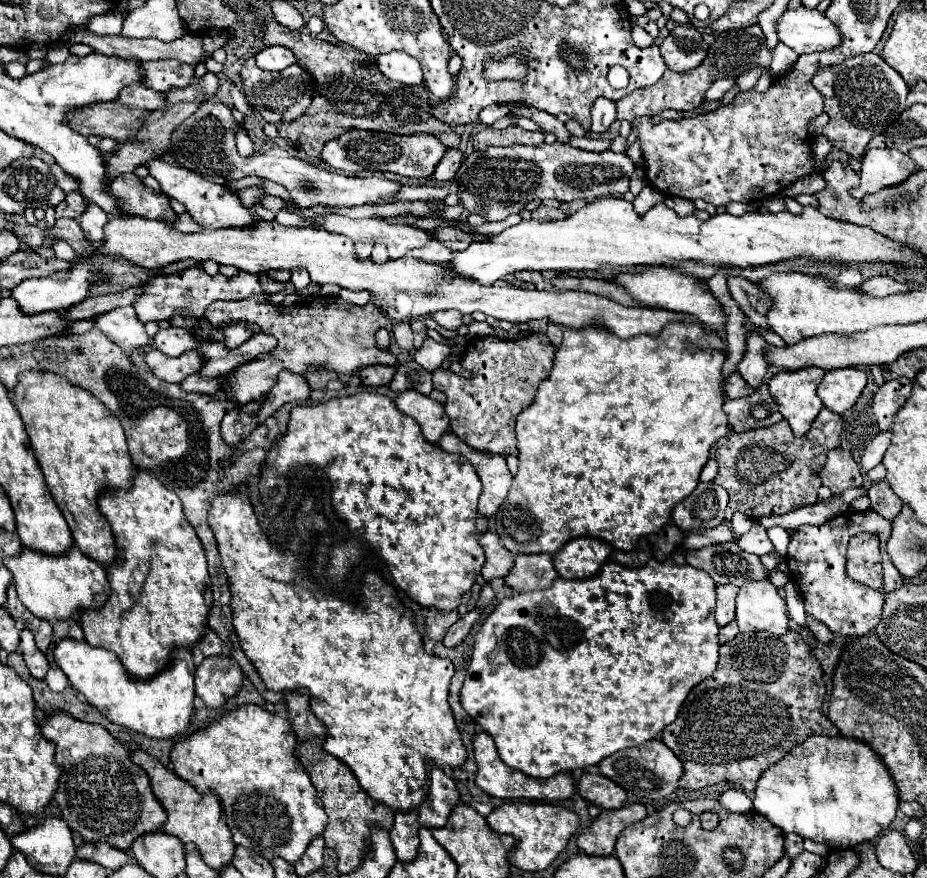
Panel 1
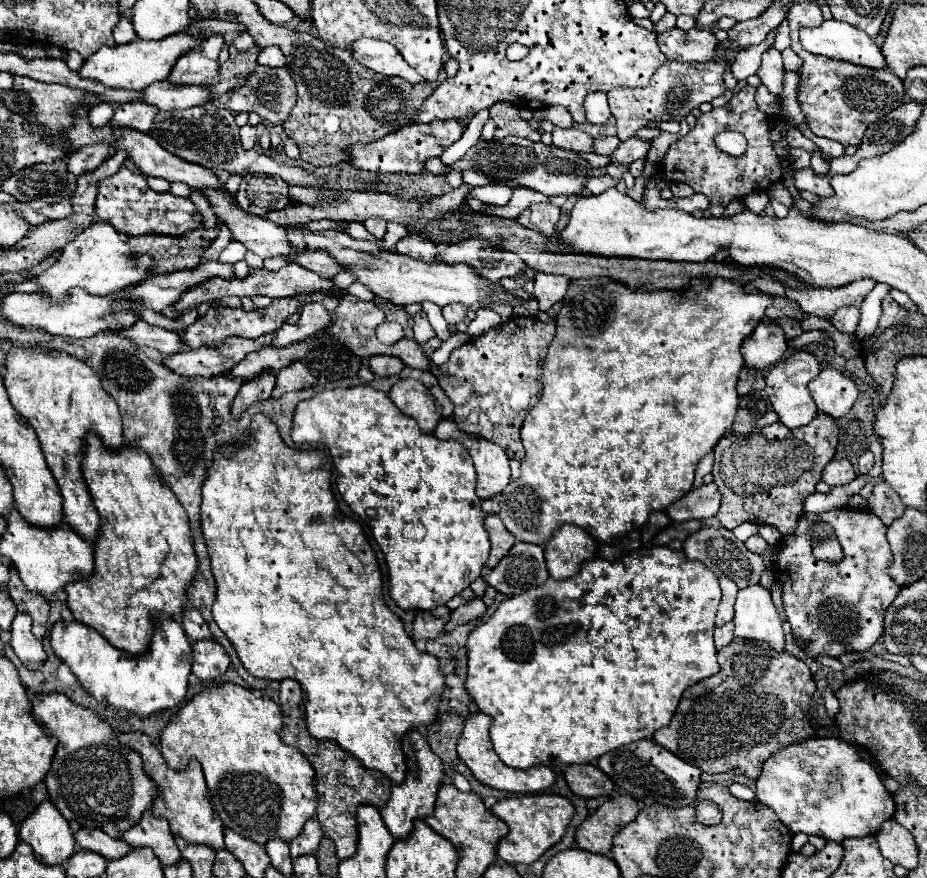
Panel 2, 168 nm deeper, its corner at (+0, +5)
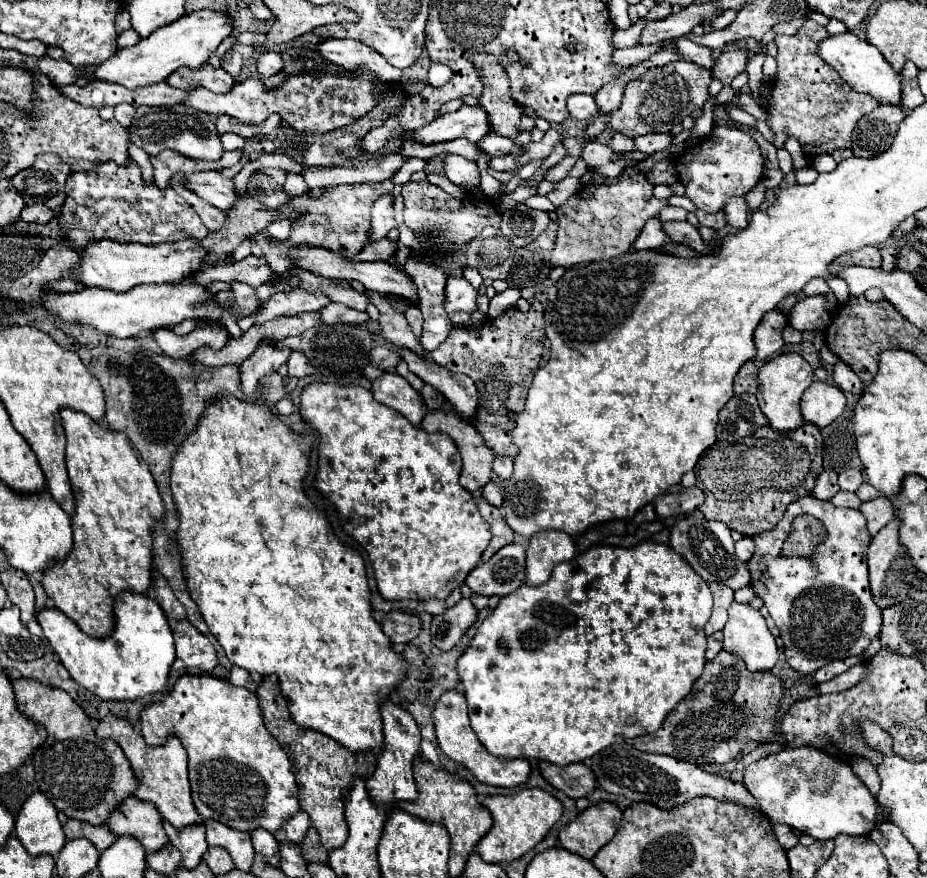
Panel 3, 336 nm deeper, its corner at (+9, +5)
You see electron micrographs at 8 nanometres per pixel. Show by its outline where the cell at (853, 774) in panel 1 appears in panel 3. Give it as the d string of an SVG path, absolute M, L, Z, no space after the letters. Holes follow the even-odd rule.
M784 748L778 754L752 762L744 770L744 786L770 820L788 824L816 840L830 840L838 834L866 836L876 828L878 800L848 764L818 752L816 748Z

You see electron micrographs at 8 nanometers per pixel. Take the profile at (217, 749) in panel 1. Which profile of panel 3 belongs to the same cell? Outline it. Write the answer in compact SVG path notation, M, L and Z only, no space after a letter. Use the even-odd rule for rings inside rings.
M184 674L160 702L140 712L140 732L148 746L160 746L168 736L178 736L188 754L192 802L206 820L220 820L240 832L256 828L276 832L300 808L292 762L268 734L258 698L246 688L214 676Z

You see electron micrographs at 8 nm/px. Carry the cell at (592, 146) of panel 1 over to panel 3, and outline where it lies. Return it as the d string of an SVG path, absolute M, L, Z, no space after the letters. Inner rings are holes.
M614 134L612 142L610 142L610 148L614 148L616 152L634 152L636 150L636 144L634 144L634 140L630 140L626 136Z

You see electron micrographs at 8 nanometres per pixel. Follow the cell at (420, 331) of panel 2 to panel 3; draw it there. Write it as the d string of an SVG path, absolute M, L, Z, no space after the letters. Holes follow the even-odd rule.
M410 306L410 308L404 312L404 316L406 316L408 324L412 326L414 334L420 336L420 334L422 334L422 312L420 312L420 308L418 308L418 306Z

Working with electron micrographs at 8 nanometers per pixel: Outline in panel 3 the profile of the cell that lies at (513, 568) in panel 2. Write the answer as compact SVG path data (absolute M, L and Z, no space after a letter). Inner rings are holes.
M504 546L494 558L478 564L466 578L468 588L482 596L506 596L524 584L524 546Z

